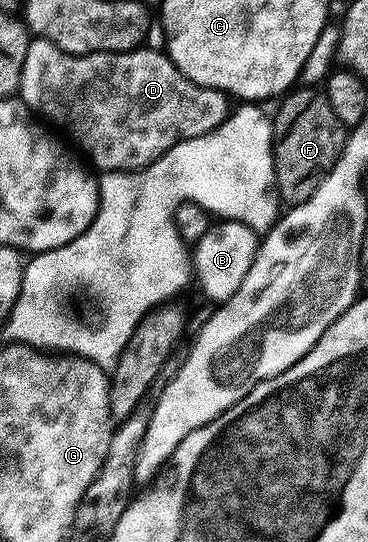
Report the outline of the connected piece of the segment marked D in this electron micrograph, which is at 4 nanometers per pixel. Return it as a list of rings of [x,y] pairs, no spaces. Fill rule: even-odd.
[[[37,37],[31,38],[28,45],[28,53],[22,62],[22,76],[18,82],[18,91],[20,92],[21,102],[25,103],[31,112],[37,113],[39,116],[47,115],[58,127],[71,127],[74,130],[75,137],[78,138],[79,145],[86,150],[87,157],[99,167],[99,172],[102,173],[108,171],[140,171],[144,164],[149,165],[156,162],[161,155],[168,153],[168,149],[172,149],[177,143],[183,143],[184,140],[191,138],[192,133],[215,131],[232,111],[232,106],[230,107],[231,100],[228,98],[226,92],[218,91],[215,87],[202,87],[199,83],[193,83],[171,61],[170,56],[161,50],[94,51],[91,55],[70,55],[66,51],[59,49],[52,41]]]

